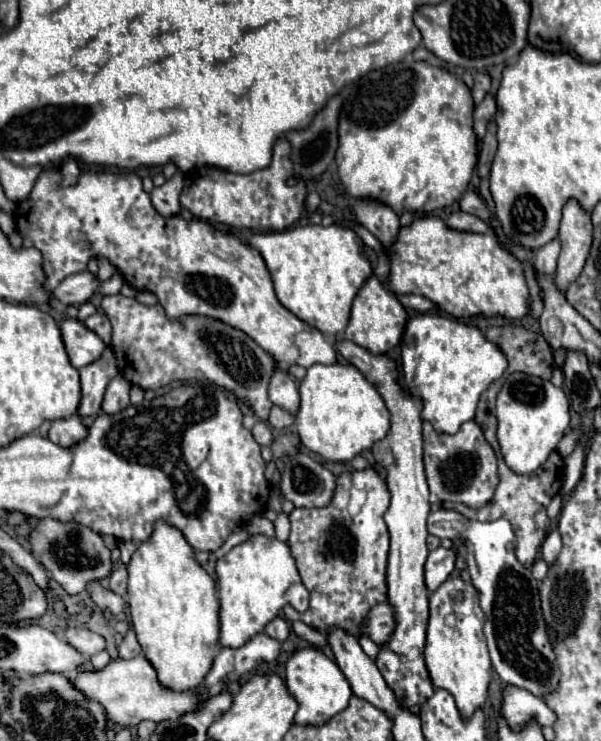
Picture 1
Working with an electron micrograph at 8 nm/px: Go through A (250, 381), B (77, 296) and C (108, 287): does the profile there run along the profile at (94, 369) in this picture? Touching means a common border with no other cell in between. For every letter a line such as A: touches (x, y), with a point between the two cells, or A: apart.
A: touches (115, 358)
B: apart
C: apart

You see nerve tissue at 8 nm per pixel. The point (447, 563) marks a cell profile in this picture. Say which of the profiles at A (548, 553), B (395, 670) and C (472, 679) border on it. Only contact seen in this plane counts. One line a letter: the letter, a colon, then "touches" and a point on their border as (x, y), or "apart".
A: apart
B: touches (424, 573)
C: touches (440, 585)

